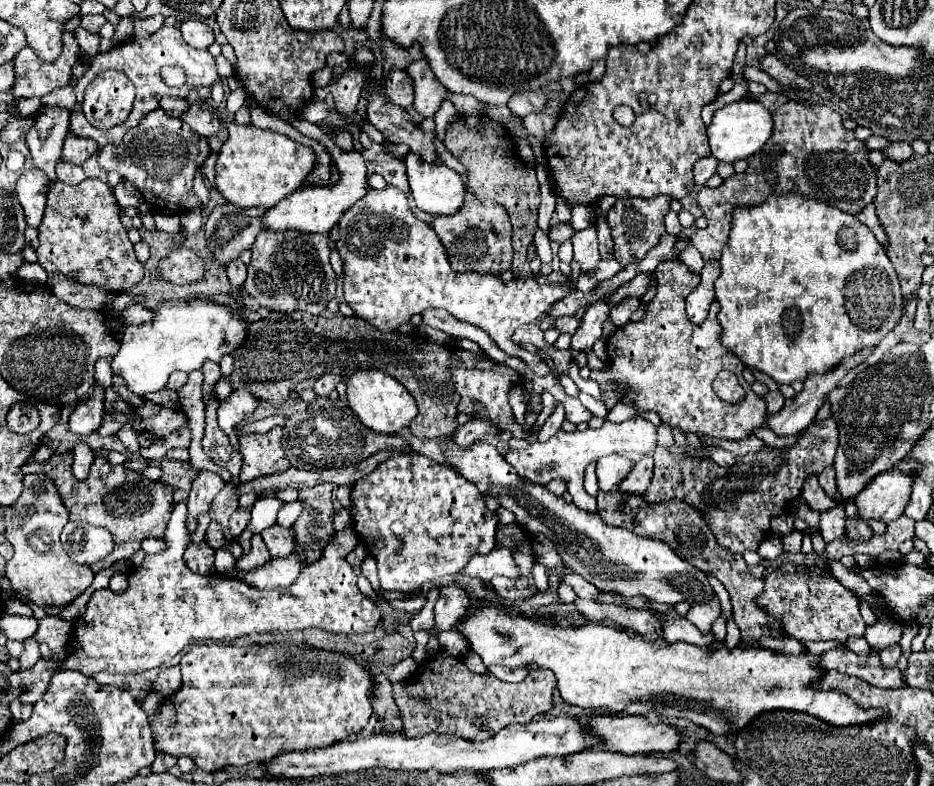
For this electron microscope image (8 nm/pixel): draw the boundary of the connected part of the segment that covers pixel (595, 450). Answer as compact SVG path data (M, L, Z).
M635 417L623 423L605 421L599 429L585 429L565 433L559 431L545 443L533 443L523 451L507 451L505 459L517 469L517 473L533 483L547 485L551 479L563 479L567 483L567 491L573 497L573 503L587 513L597 513L597 503L583 489L583 473L591 461L597 461L605 455L649 455L657 449L657 427L643 417Z

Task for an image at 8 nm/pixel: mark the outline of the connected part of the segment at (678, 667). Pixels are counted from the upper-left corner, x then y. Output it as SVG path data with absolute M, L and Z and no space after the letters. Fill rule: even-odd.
M489 605L483 609L471 611L467 621L459 627L471 643L471 649L483 659L485 665L507 665L507 667L521 667L529 663L537 663L539 667L551 669L557 677L557 687L561 697L587 711L627 711L629 715L659 715L659 717L673 717L673 719L687 719L695 725L709 729L715 735L723 735L729 729L743 729L749 725L753 717L763 711L771 709L787 709L787 711L805 711L811 713L831 725L861 725L875 721L881 717L877 709L861 709L855 705L847 695L837 691L813 691L809 687L811 681L823 675L825 669L809 665L807 655L773 655L769 649L743 649L735 647L727 651L725 645L719 645L717 651L709 653L705 647L695 647L691 643L667 643L665 639L643 639L641 635L629 637L627 631L601 625L601 623L587 623L581 627L561 627L555 621L545 619L523 619L523 617L509 617L499 605Z

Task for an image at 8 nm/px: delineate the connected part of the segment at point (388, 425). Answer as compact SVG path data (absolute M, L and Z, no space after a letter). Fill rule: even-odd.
M357 371L347 379L347 401L359 421L375 433L399 433L409 427L417 415L417 405L411 393L393 377L381 371Z

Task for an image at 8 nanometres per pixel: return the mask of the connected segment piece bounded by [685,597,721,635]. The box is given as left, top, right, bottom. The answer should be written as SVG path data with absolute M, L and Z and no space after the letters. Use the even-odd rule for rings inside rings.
M715 597L715 599L711 599L709 603L693 605L693 607L687 611L685 619L689 619L703 635L709 635L709 633L711 633L711 627L713 627L713 623L717 621L719 615L721 615L721 607L719 607L719 601L717 601L717 597Z

